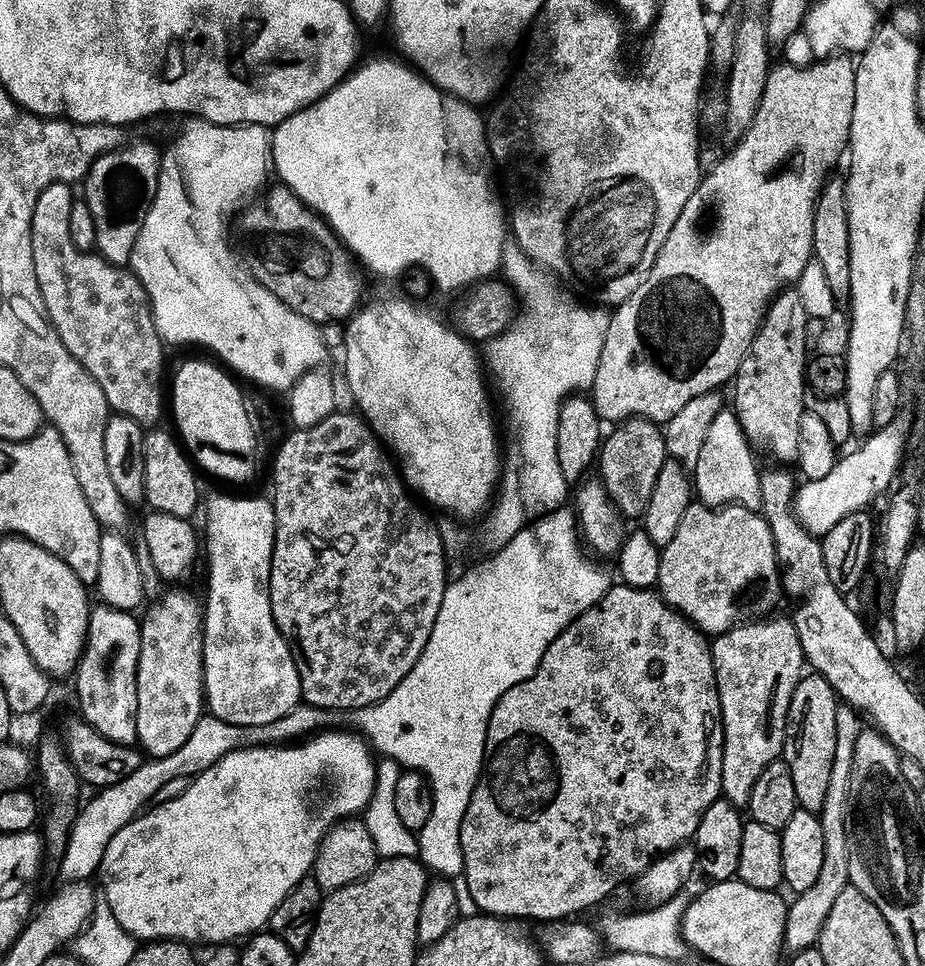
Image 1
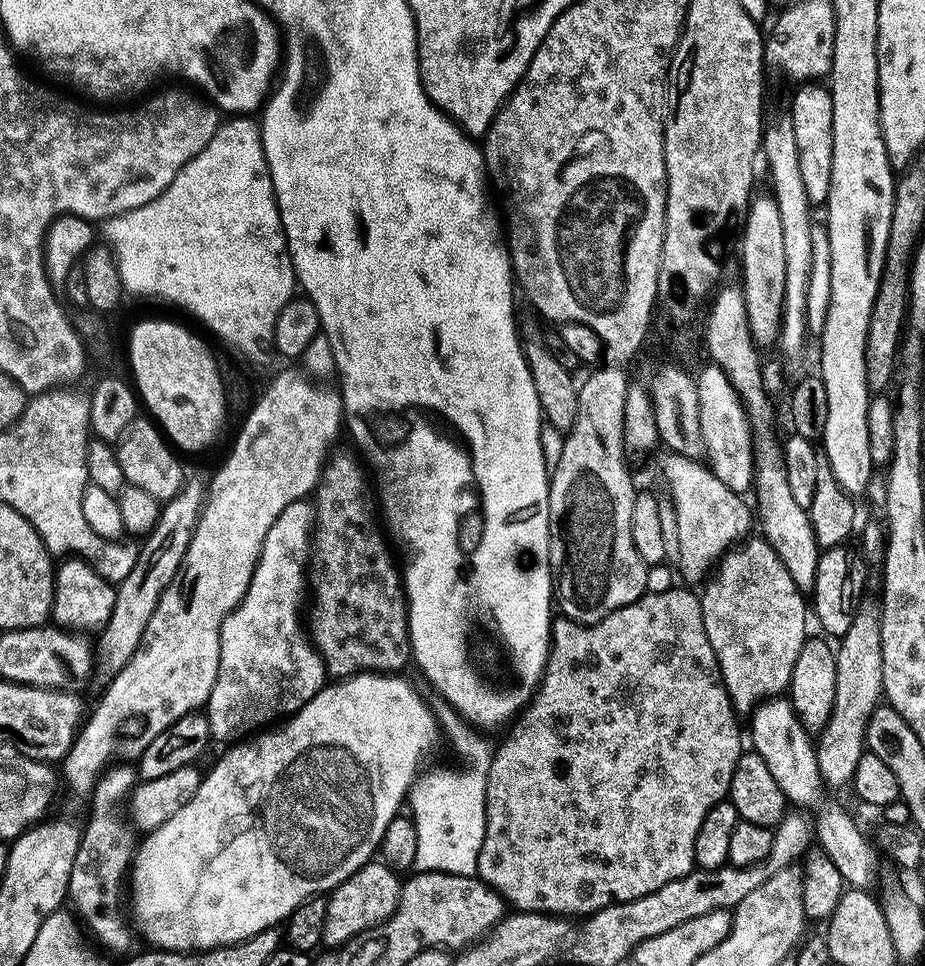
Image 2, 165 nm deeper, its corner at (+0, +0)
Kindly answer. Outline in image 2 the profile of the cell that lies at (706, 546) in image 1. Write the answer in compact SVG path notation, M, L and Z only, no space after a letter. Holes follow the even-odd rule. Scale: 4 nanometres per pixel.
M668 452L660 460L660 472L668 483L666 492L678 516L681 554L678 572L680 569L689 585L699 585L717 567L720 557L751 533L748 531L754 528L753 509L741 493L730 490L730 486L726 486L726 482L722 482L722 478L718 478L707 463L700 460Z

